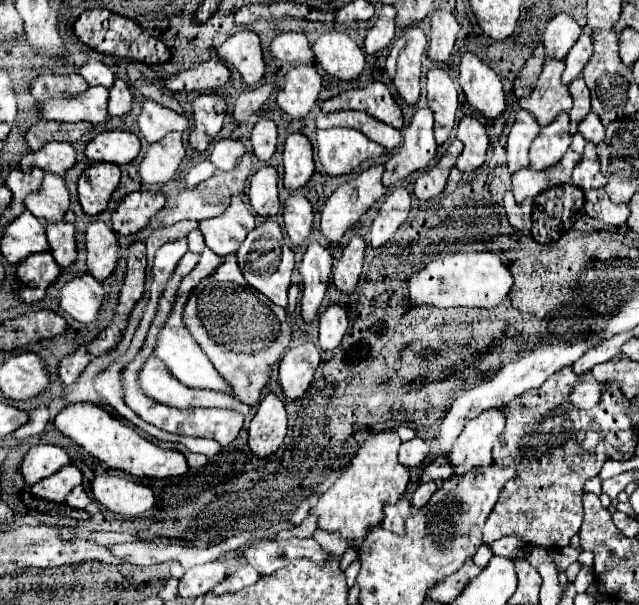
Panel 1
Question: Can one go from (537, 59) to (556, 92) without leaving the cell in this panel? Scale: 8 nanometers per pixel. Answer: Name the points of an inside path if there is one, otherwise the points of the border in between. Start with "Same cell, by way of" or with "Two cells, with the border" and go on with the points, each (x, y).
Two cells, with the border (520, 99), (528, 98), (532, 94), (532, 91), (535, 91), (536, 83), (540, 78), (540, 73), (544, 68), (544, 63), (547, 58)

